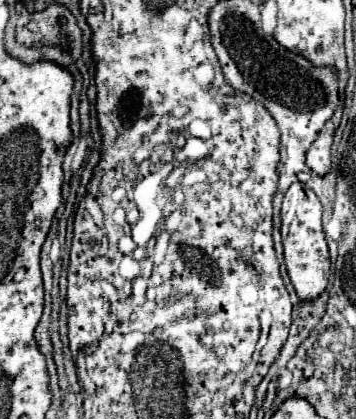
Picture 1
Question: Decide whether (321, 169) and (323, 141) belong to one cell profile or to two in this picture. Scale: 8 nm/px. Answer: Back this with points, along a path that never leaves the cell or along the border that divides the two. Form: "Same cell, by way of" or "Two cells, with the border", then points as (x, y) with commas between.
Same cell, by way of (315, 161), (319, 153)

